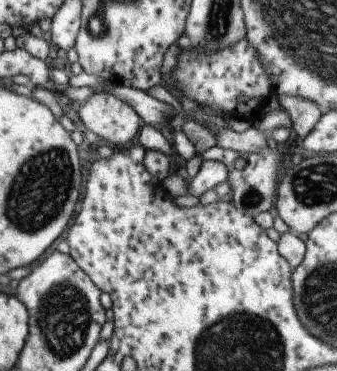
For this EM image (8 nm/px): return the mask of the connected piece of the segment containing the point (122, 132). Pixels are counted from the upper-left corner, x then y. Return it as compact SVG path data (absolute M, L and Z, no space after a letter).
M94 92L86 98L78 117L87 131L106 140L112 148L126 149L142 123L130 105L110 92Z

